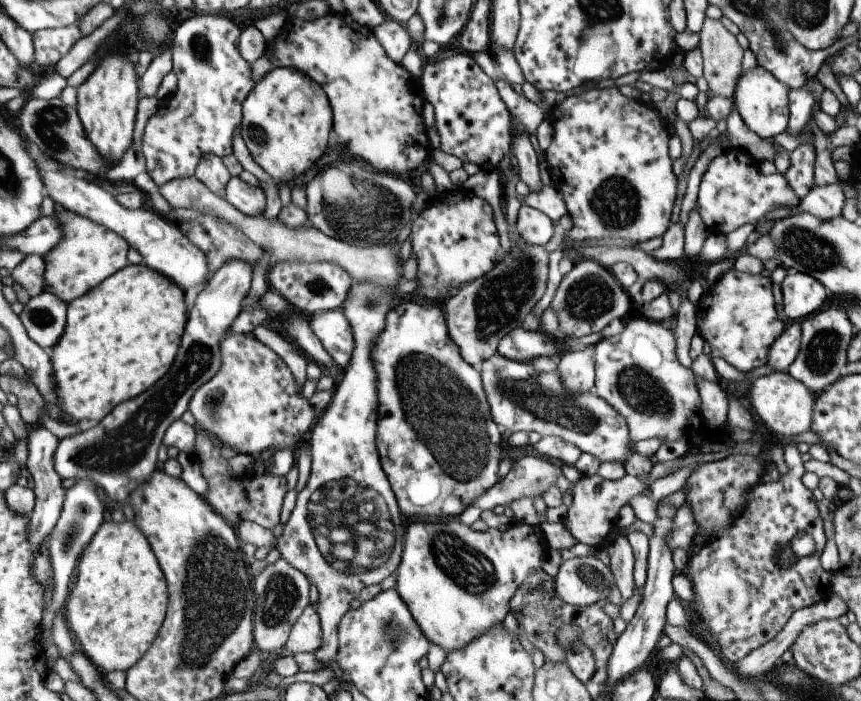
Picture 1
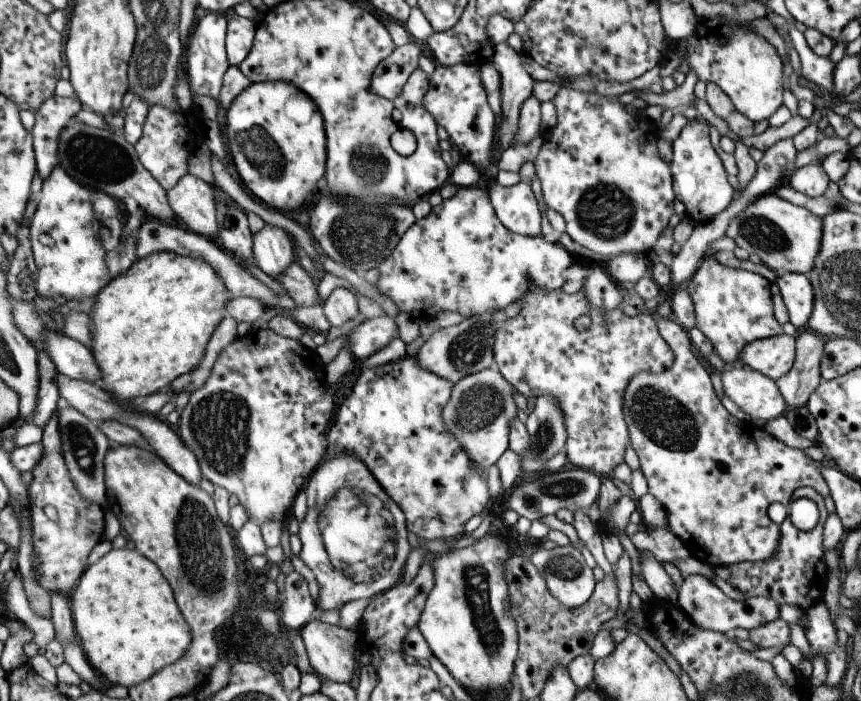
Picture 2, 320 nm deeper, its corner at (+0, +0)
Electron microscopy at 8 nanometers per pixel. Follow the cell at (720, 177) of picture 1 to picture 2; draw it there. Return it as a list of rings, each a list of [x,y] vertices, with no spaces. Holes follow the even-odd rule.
[[[699,115],[693,120],[687,121],[685,125],[680,129],[680,132],[674,140],[671,141],[671,160],[668,162],[670,173],[672,176],[672,191],[675,198],[683,204],[686,210],[686,214],[689,220],[694,224],[709,221],[718,212],[727,208],[729,202],[731,202],[734,194],[734,190],[727,183],[727,174],[723,171],[721,160],[717,157],[715,150],[709,143],[709,129],[708,124],[704,118]]]

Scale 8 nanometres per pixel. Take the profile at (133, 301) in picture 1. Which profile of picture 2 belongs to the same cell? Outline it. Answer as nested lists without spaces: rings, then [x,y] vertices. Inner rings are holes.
[[[163,251],[137,258],[126,273],[113,278],[101,291],[89,314],[93,335],[91,350],[102,370],[100,385],[123,404],[166,390],[175,378],[199,366],[213,332],[223,320],[223,310],[234,298],[222,275],[203,257]]]

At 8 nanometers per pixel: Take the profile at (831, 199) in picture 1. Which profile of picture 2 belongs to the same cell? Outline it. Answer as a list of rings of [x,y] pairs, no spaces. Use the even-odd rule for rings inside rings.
[[[809,163],[796,168],[784,181],[793,190],[805,196],[816,198],[825,192],[829,178],[818,163]]]

